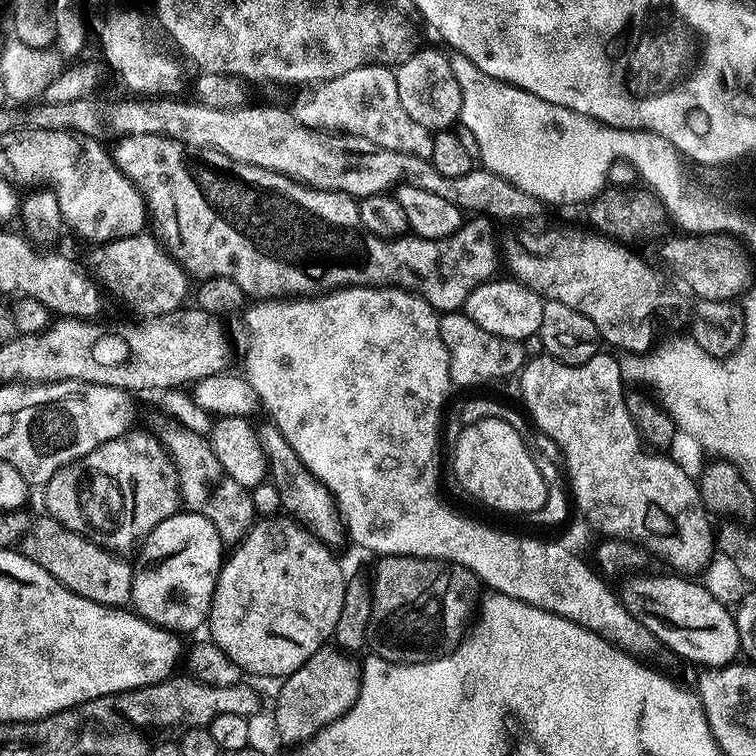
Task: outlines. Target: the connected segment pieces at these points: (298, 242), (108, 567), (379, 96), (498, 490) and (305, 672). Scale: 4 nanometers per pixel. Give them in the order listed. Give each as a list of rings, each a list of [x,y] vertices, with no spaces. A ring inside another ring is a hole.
[[[144,133],[141,136],[123,136],[115,141],[114,159],[117,166],[122,170],[122,174],[129,176],[136,183],[140,192],[143,193],[144,201],[148,205],[148,211],[154,224],[156,220],[157,230],[155,229],[155,231],[158,233],[160,243],[183,266],[189,277],[195,278],[197,281],[214,278],[215,276],[234,278],[234,282],[238,282],[238,286],[244,292],[245,297],[248,298],[252,298],[252,296],[256,296],[255,298],[280,298],[285,294],[323,294],[325,292],[334,292],[338,288],[399,285],[399,287],[419,294],[431,308],[436,309],[437,313],[458,312],[463,309],[466,298],[471,292],[478,286],[485,284],[486,281],[493,279],[497,275],[496,267],[502,264],[500,244],[496,241],[497,225],[486,216],[473,215],[471,218],[465,219],[459,230],[446,238],[427,240],[421,236],[409,234],[400,236],[397,240],[387,240],[386,238],[378,238],[374,234],[370,234],[366,230],[366,226],[362,226],[362,218],[358,218],[357,201],[353,197],[347,196],[344,192],[307,188],[305,184],[300,184],[297,180],[291,180],[288,176],[283,176],[258,166],[243,164],[217,151],[212,150],[205,154],[200,150],[189,150],[168,136],[154,133]]]
[[[51,518],[43,519],[38,521],[37,524],[35,521],[27,535],[24,536],[22,541],[24,556],[30,558],[30,562],[42,566],[42,570],[46,570],[46,574],[53,576],[62,586],[66,586],[66,590],[70,590],[82,598],[90,598],[90,602],[98,602],[111,608],[125,607],[132,598],[133,565],[129,561],[127,564],[123,555],[108,551],[107,548],[96,544],[93,540],[88,540],[82,534],[62,526],[57,520]]]
[[[367,64],[365,68],[350,70],[350,74],[342,74],[338,78],[321,80],[315,86],[305,87],[296,96],[296,101],[290,104],[290,111],[294,119],[302,126],[323,128],[329,132],[348,132],[351,136],[366,138],[386,150],[398,150],[402,154],[414,154],[423,160],[432,158],[433,133],[426,130],[426,126],[418,126],[402,102],[398,99],[398,82],[396,73],[391,67],[382,64]]]
[[[485,416],[481,419],[474,420],[463,425],[465,428],[461,430],[456,436],[456,445],[452,448],[452,472],[456,475],[456,480],[473,496],[476,500],[481,500],[488,508],[493,508],[496,512],[528,512],[534,514],[541,508],[545,502],[548,501],[548,483],[542,478],[542,474],[538,474],[538,466],[536,465],[536,458],[533,449],[530,447],[529,441],[524,441],[521,429],[510,426],[510,422],[502,422],[493,416]]]
[[[325,646],[306,658],[294,674],[283,677],[276,696],[276,736],[284,744],[303,745],[352,708],[360,689],[360,668],[351,657]]]

